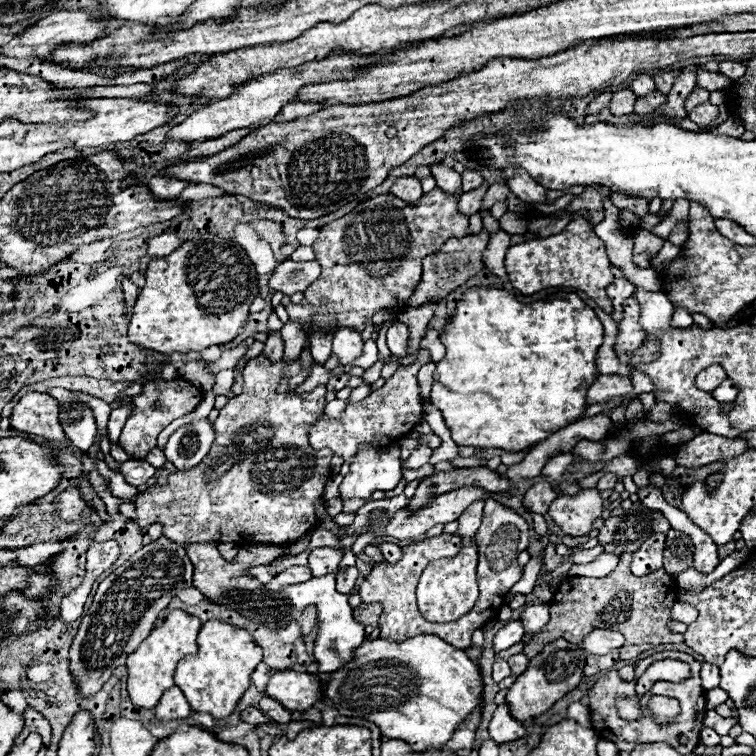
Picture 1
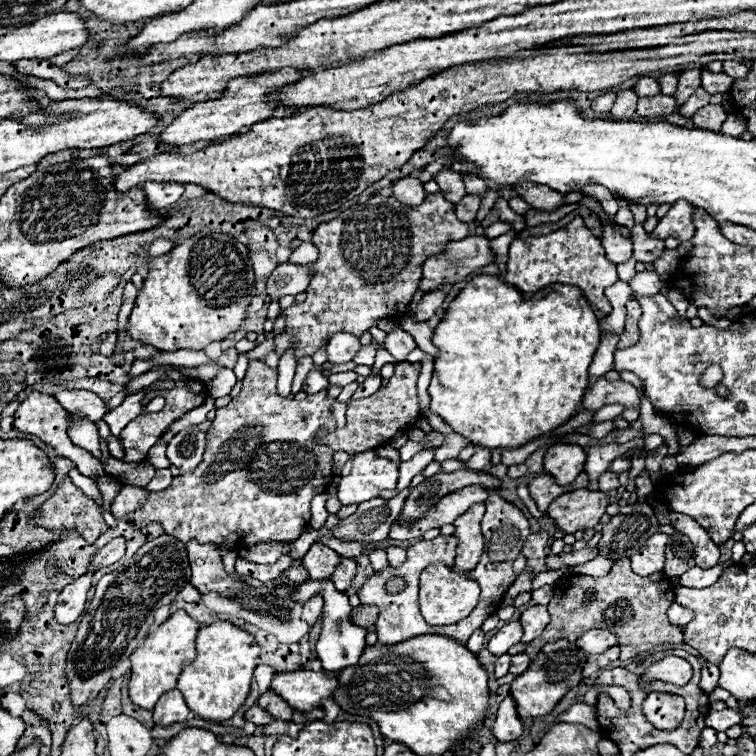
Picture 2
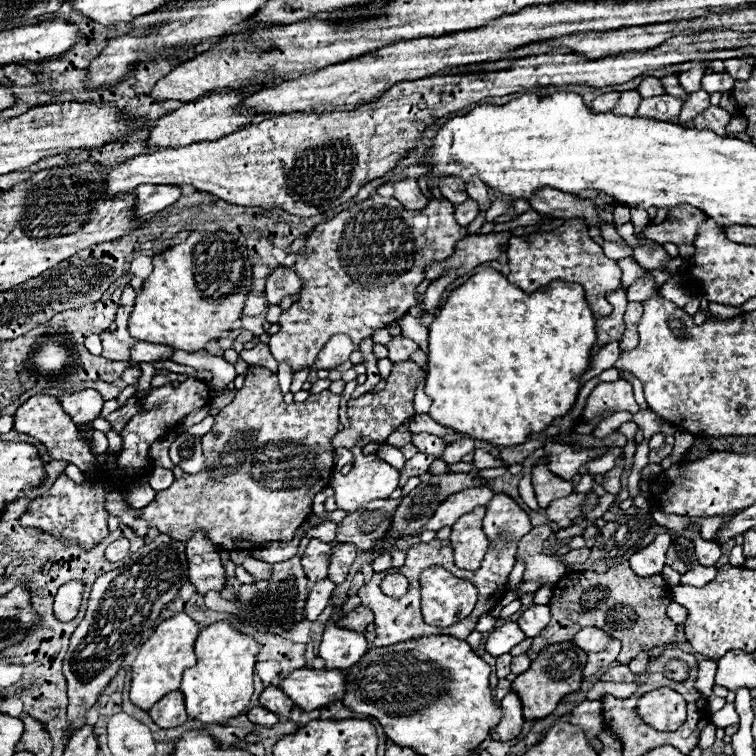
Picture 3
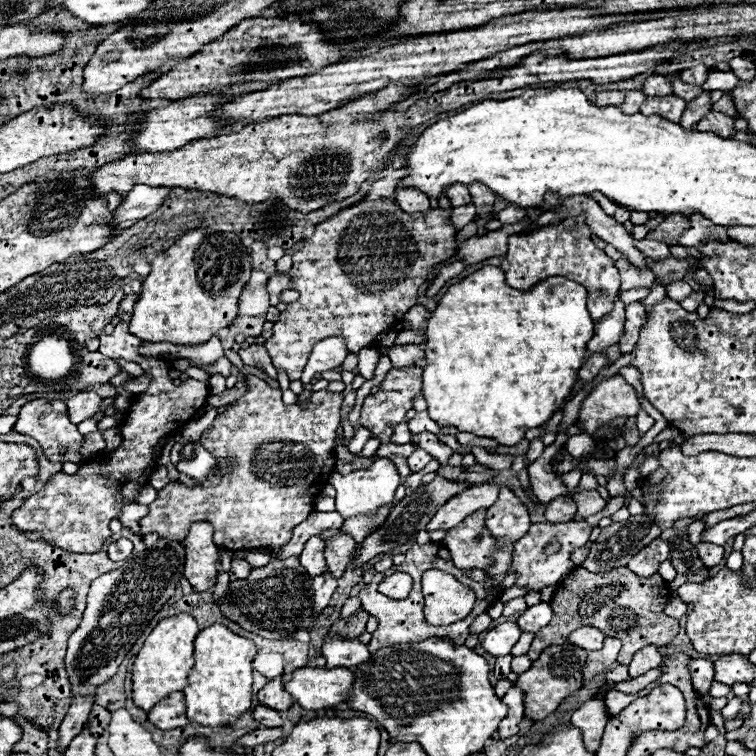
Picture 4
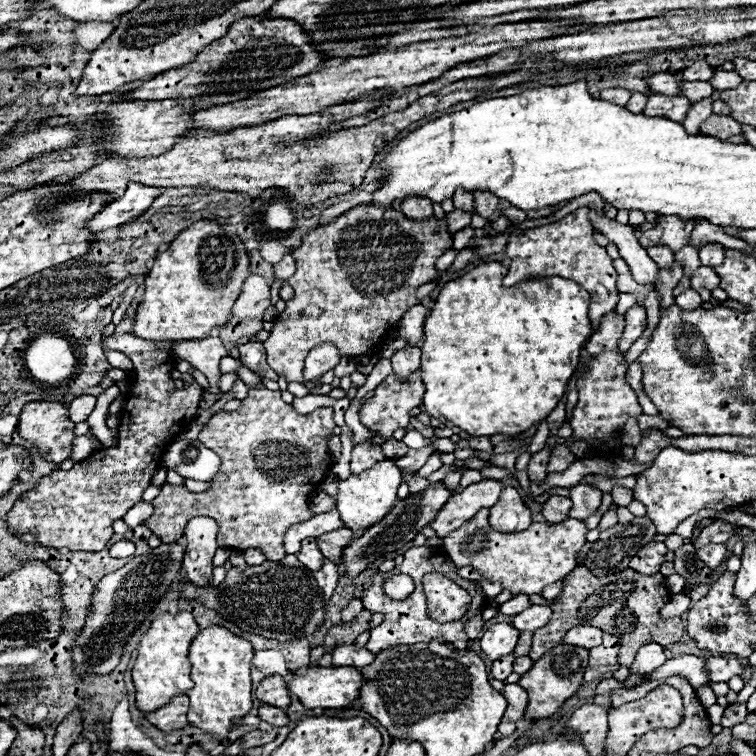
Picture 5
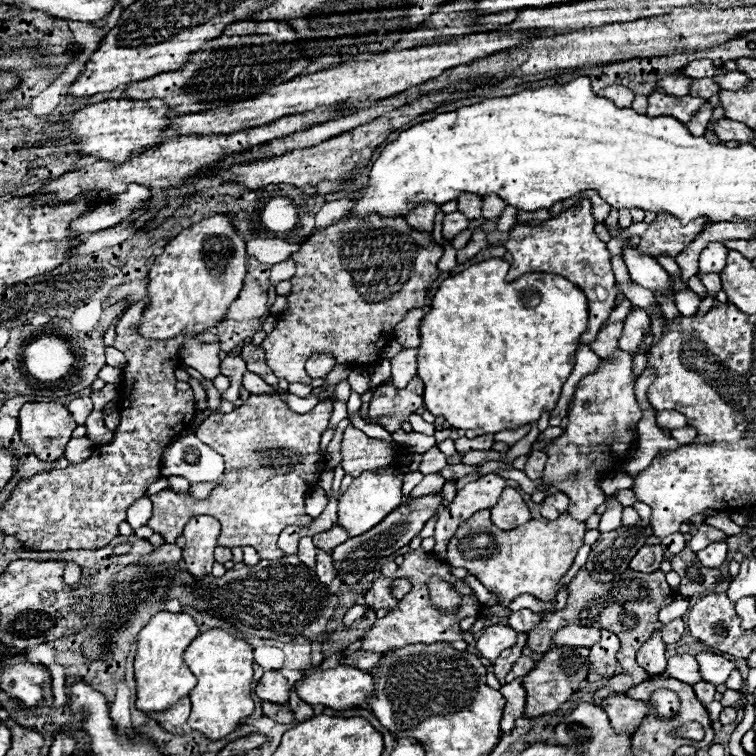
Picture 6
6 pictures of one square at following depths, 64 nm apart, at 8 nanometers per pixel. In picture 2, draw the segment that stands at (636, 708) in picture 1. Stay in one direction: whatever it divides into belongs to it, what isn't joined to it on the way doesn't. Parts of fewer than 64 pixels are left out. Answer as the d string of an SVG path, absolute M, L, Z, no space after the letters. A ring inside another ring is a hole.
M606 686L606 692L614 698L614 702L616 702L622 710L628 710L628 708L630 708L630 695L622 686Z

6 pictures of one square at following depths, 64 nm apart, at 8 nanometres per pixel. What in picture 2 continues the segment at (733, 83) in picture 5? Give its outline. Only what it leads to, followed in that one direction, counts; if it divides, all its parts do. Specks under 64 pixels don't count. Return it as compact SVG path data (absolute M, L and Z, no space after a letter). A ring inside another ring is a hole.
M708 70L702 72L702 88L706 92L710 92L710 94L714 94L714 92L728 92L732 88L732 82L734 80L728 78L724 72L718 72L718 74L708 72Z

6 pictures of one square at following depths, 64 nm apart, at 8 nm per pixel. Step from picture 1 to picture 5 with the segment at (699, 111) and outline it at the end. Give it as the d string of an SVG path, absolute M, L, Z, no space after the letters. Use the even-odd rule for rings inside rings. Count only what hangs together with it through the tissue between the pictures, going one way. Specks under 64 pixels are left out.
M710 116L704 124L702 124L702 134L710 134L716 136L720 140L730 140L732 136L742 136L742 124L736 122L730 116Z

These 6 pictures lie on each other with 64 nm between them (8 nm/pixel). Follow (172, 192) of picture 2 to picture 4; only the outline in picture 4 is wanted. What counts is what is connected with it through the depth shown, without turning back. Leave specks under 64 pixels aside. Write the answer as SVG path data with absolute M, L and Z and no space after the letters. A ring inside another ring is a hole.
M134 186L112 214L112 226L120 226L122 222L134 224L146 216L150 216L168 196L170 188L144 188L144 186Z

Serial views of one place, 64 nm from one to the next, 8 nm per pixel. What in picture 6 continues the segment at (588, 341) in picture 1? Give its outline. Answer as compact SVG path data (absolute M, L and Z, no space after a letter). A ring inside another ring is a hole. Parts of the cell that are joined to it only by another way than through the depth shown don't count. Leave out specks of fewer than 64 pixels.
M488 258L478 264L472 264L468 270L464 270L452 278L446 278L432 298L430 312L420 322L422 344L418 348L418 376L422 378L424 386L426 386L426 390L424 390L426 410L434 416L444 416L454 428L474 430L478 436L496 434L500 430L514 430L528 422L536 422L540 418L542 410L546 410L546 408L552 410L556 406L560 390L562 390L564 382L568 380L568 376L572 374L578 340L580 340L580 334L586 330L586 320L588 320L588 300L584 294L580 294L580 288L576 288L576 284L572 284L570 280L566 280L558 274L548 274L548 272L528 272L514 282L506 282L506 272L508 272L506 260Z

